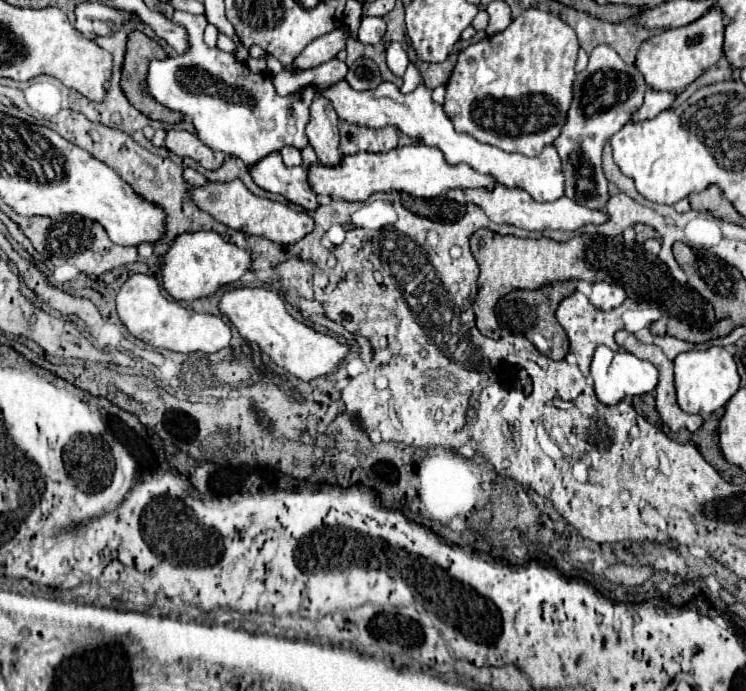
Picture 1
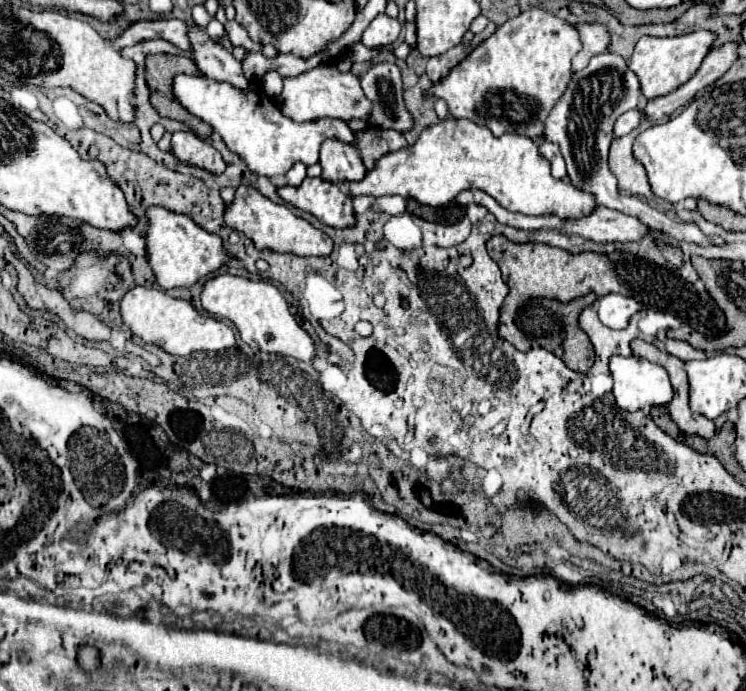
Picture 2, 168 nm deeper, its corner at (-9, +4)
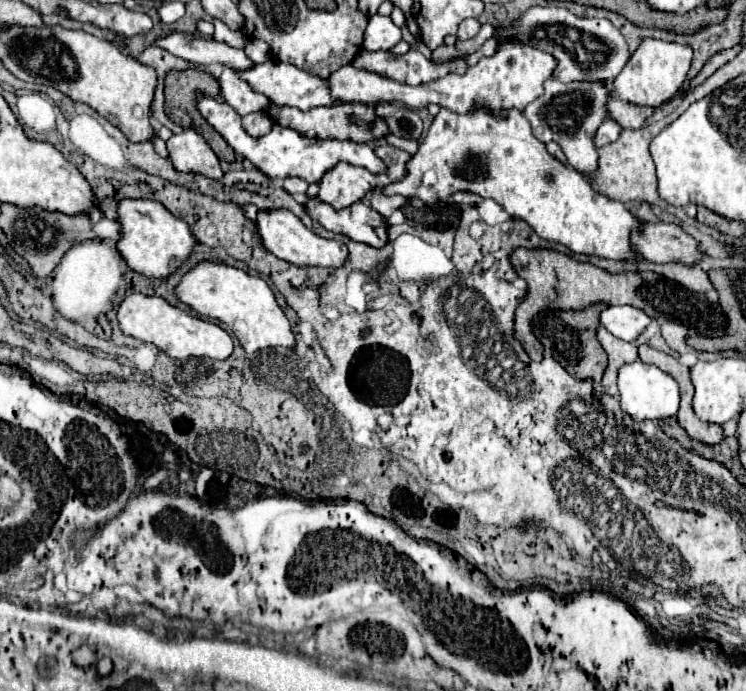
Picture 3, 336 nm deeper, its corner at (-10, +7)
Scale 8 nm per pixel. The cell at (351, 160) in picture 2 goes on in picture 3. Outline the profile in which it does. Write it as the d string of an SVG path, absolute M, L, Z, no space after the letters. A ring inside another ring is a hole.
M346 161L336 163L328 169L320 181L318 197L336 209L360 201L368 191L376 187L376 175L368 169L354 167Z

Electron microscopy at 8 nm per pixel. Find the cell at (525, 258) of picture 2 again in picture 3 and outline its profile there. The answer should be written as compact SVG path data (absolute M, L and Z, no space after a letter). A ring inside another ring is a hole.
M516 247L510 253L510 263L514 271L528 283L526 297L516 307L514 337L520 341L520 345L524 347L524 351L532 361L542 359L542 345L532 335L530 321L542 309L584 309L586 305L592 303L634 305L652 319L672 319L686 327L694 327L700 335L706 337L720 337L726 331L726 315L718 303L712 303L710 307L706 295L690 293L686 287L670 283L662 275L656 275L652 271L646 271L642 275L630 271L610 275L608 271L592 263L576 261L566 253L558 253L552 249L526 249L526 247Z

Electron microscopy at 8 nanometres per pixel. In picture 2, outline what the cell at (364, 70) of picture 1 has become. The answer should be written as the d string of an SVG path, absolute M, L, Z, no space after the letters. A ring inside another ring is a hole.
M373 64L361 78L361 88L373 104L373 116L369 124L377 128L389 128L395 132L409 132L415 124L403 102L401 74L395 64Z

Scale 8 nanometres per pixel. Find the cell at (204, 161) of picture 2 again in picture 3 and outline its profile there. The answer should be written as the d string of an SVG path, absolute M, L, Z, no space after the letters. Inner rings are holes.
M184 129L168 141L168 153L174 169L182 173L202 173L210 179L222 179L222 169L216 153L194 129Z

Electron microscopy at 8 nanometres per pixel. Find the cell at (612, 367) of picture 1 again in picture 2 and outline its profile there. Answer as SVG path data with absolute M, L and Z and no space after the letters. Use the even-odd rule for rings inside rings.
M613 356L609 364L611 364L613 380L615 380L613 394L619 408L627 412L637 412L637 410L649 410L653 406L667 406L669 400L673 400L673 388L665 368L637 356L629 356L629 358Z

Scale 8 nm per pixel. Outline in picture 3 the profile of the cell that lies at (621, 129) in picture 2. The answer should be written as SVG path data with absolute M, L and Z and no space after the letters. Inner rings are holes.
M606 119L606 121L598 127L598 133L596 133L596 137L594 137L594 143L596 143L598 147L608 145L608 143L614 143L614 141L618 139L620 131L622 131L622 127L620 127L614 119Z

